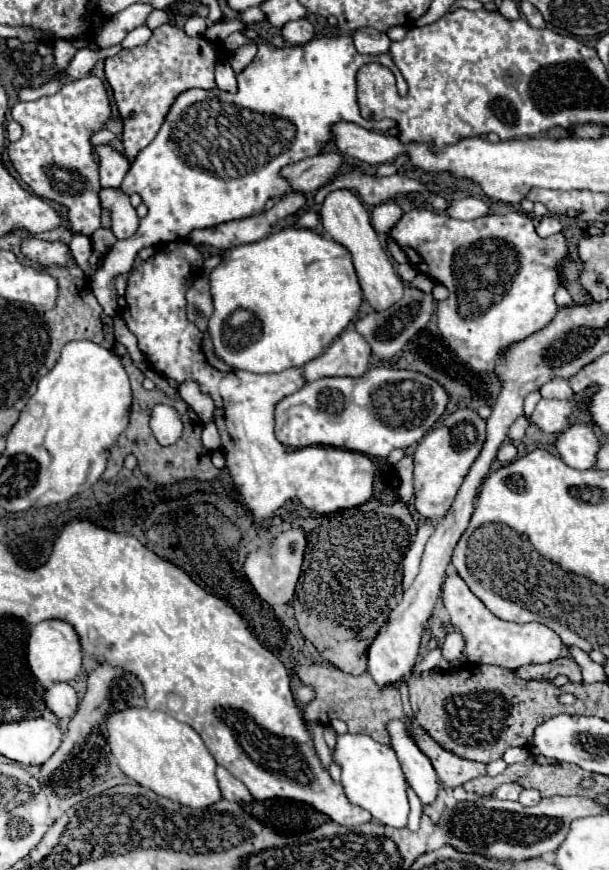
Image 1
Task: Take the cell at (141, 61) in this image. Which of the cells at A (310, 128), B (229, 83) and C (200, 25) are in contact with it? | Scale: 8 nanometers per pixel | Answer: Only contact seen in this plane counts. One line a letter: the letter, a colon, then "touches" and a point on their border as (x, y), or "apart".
A: touches (166, 115)
B: touches (213, 68)
C: touches (191, 36)

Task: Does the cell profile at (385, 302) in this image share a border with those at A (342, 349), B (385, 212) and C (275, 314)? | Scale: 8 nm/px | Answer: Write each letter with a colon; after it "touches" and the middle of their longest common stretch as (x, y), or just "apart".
A: apart
B: touches (371, 224)
C: touches (351, 261)

